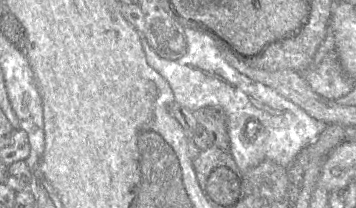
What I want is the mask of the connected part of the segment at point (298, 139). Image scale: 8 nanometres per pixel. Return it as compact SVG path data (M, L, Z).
M184 27L184 31L187 50L177 60L159 56L147 37L140 33L147 63L169 83L177 104L192 112L202 107L216 107L225 113L229 152L242 174L265 160L287 167L303 148L316 142L326 123L311 117L274 89L236 70L224 58L220 42L213 36L190 27Z

